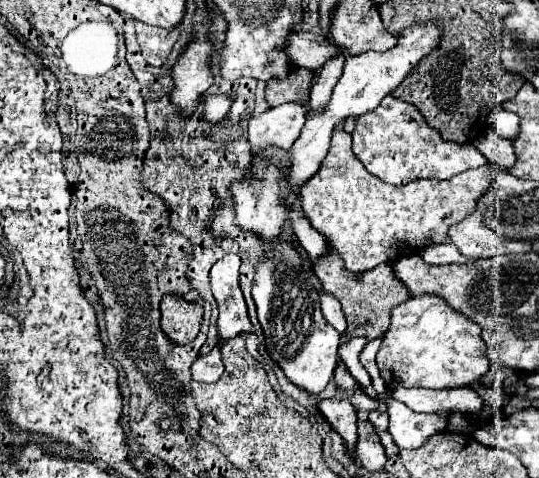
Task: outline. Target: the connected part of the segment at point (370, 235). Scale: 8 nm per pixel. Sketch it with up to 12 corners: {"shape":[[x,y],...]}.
{"shape":[[333,129],[301,185],[351,273],[449,243],[491,165],[383,183]]}

